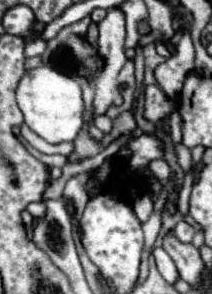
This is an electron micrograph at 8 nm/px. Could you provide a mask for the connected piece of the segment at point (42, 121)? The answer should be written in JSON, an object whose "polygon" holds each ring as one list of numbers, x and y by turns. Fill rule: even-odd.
{"polygon":[[48,65,26,71,18,85,16,99,20,111,24,113,24,123,48,143,72,143,78,137,82,125,86,123,86,109,78,81]]}

